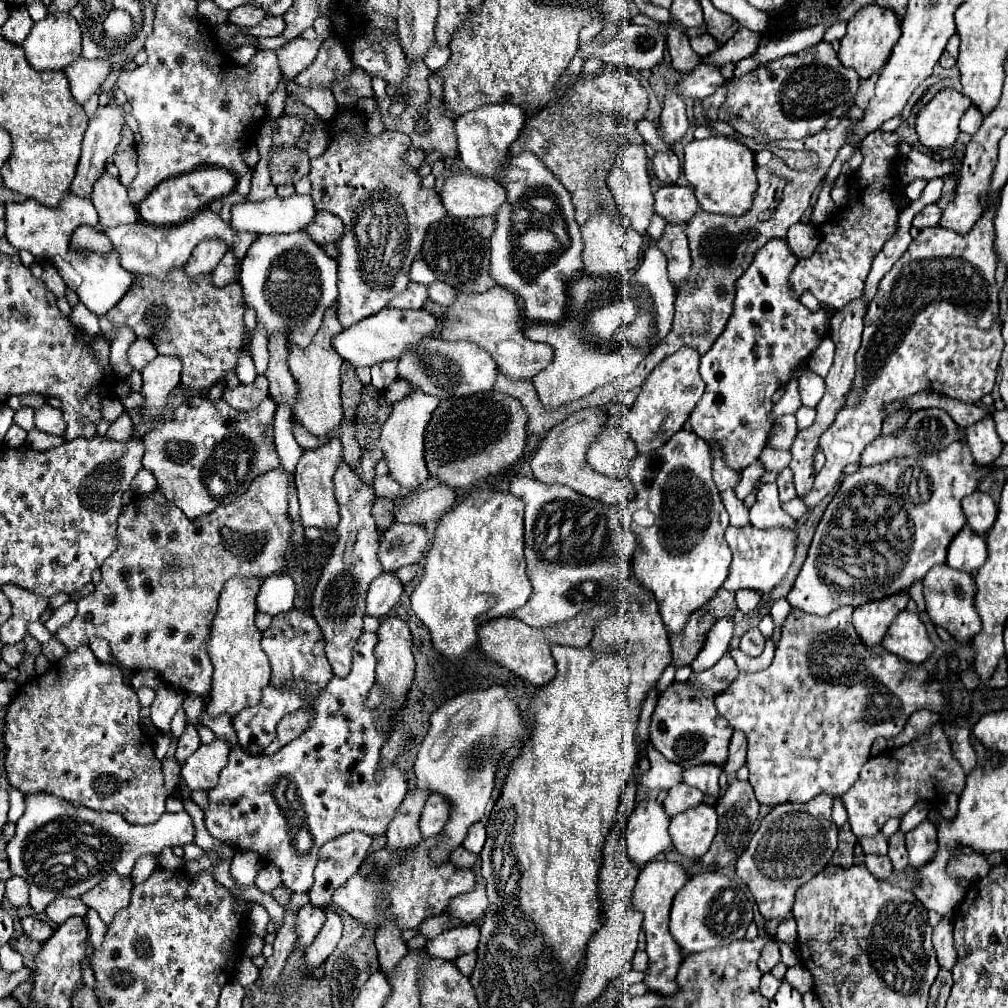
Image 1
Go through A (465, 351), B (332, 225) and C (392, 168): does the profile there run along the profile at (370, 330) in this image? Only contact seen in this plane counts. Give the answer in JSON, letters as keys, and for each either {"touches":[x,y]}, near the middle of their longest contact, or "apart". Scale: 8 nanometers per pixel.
{"A":{"touches":[416,343]},"B":"apart","C":{"touches":[364,318]}}

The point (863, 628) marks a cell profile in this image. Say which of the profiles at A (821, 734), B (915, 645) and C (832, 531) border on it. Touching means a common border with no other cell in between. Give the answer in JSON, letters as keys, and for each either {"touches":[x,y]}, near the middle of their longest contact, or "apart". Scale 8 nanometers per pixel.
{"A":{"touches":[857,632]},"B":{"touches":[890,624]},"C":{"touches":[881,598]}}

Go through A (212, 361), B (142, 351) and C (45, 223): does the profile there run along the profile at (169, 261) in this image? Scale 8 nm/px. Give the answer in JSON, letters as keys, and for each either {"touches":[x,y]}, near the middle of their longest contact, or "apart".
{"A":{"touches":[164,275]},"B":"apart","C":{"touches":[119,261]}}

